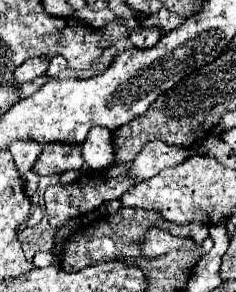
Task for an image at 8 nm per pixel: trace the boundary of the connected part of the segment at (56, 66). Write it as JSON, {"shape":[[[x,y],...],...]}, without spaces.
{"shape":[[[52,58],[46,74],[52,76],[52,78],[58,78],[58,76],[62,76],[66,70],[68,70],[68,68],[66,68],[66,60],[64,60],[64,58]]]}

